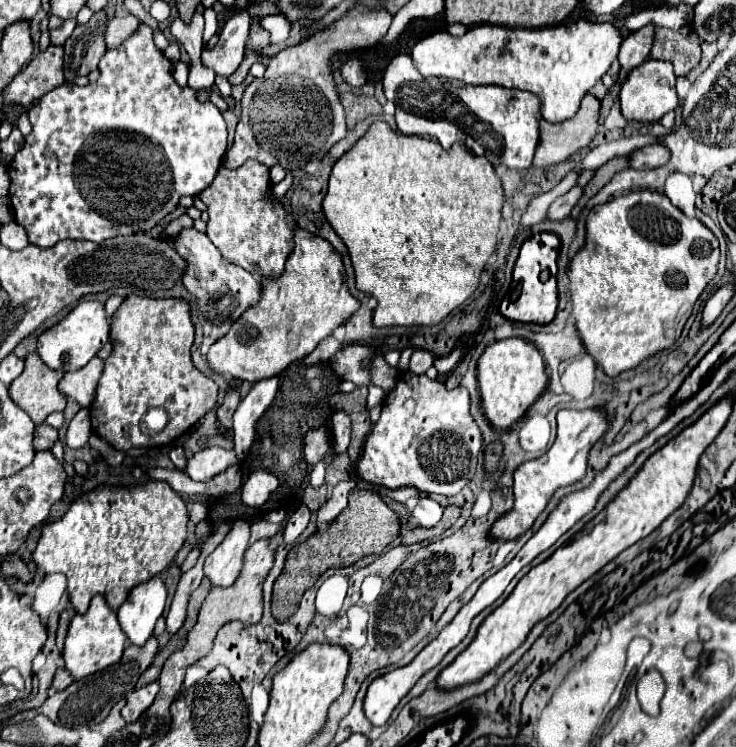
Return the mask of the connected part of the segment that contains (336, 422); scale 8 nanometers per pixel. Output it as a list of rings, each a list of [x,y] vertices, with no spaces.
[[[336,411],[332,415],[332,433],[334,433],[334,447],[336,453],[342,455],[350,447],[350,435],[352,435],[352,421],[344,411]]]

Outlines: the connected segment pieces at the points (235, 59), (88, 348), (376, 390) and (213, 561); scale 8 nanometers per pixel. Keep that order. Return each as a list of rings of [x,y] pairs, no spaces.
[[[240,11],[240,13],[232,15],[220,31],[218,45],[208,51],[202,51],[204,67],[212,69],[216,75],[230,77],[238,69],[238,65],[244,57],[248,27],[250,27],[248,11]]]
[[[82,301],[66,319],[62,319],[52,329],[44,331],[38,337],[38,355],[48,367],[56,367],[62,371],[78,371],[82,369],[110,339],[110,323],[104,311],[104,303],[100,301]]]
[[[370,385],[368,387],[368,409],[372,409],[372,407],[376,407],[376,405],[380,405],[382,401],[384,401],[384,391],[380,389],[380,387],[374,387],[374,385]]]
[[[236,521],[226,539],[206,557],[204,575],[210,579],[212,587],[230,587],[238,579],[244,567],[248,539],[250,539],[248,523]]]

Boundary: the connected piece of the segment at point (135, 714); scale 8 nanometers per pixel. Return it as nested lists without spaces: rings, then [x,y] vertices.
[[[154,681],[150,685],[134,691],[132,695],[128,695],[128,701],[126,701],[124,709],[122,709],[124,721],[126,723],[134,723],[140,717],[140,713],[146,711],[152,705],[152,701],[156,699],[158,691],[160,691],[160,685],[158,685],[158,681]]]

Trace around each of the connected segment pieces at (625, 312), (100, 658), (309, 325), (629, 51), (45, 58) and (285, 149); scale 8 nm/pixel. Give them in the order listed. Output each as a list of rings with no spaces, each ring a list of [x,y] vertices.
[[[630,191],[608,203],[594,205],[586,219],[586,245],[570,261],[570,295],[572,317],[584,341],[586,351],[604,369],[606,375],[616,377],[622,371],[636,369],[646,359],[674,345],[696,299],[714,279],[718,267],[718,239],[698,219],[686,217],[670,199],[656,191]]]
[[[102,595],[92,597],[90,601],[90,609],[84,615],[74,615],[68,627],[68,635],[66,635],[66,643],[62,649],[62,661],[64,661],[64,669],[74,677],[74,679],[84,679],[86,675],[104,671],[106,667],[118,663],[118,659],[122,657],[126,647],[126,635],[122,633],[118,619],[116,619],[116,611],[112,611]]]
[[[296,229],[294,241],[296,245],[286,261],[282,279],[266,279],[262,287],[260,303],[244,311],[242,317],[232,325],[232,329],[210,347],[208,351],[210,371],[218,375],[228,375],[238,381],[248,381],[248,383],[270,379],[282,373],[290,363],[310,355],[322,339],[330,337],[338,325],[346,323],[358,311],[360,303],[348,291],[346,277],[344,277],[344,265],[342,265],[340,255],[334,251],[334,247],[326,239],[316,237],[302,229]]]
[[[648,23],[646,27],[626,35],[622,49],[620,49],[620,57],[618,57],[618,61],[622,65],[620,79],[624,79],[632,67],[636,67],[636,65],[640,65],[642,61],[648,59],[650,47],[652,47],[652,41],[654,41],[654,29],[656,29],[654,23]]]
[[[50,45],[46,51],[38,53],[28,67],[24,67],[6,87],[4,103],[18,103],[30,107],[42,95],[60,87],[64,83],[64,49],[60,45]]]
[[[356,5],[348,15],[344,15],[336,23],[332,23],[322,33],[316,33],[314,37],[310,37],[294,47],[288,47],[288,49],[280,51],[276,57],[272,57],[266,67],[264,77],[254,79],[242,95],[242,115],[240,115],[240,121],[236,127],[234,145],[228,149],[228,153],[224,157],[224,167],[238,169],[246,159],[258,159],[266,167],[282,165],[288,171],[296,171],[296,169],[304,169],[306,163],[316,153],[322,159],[330,151],[330,147],[334,143],[338,143],[340,139],[344,139],[344,135],[346,135],[346,113],[344,113],[344,107],[342,107],[338,91],[336,91],[336,83],[334,83],[334,75],[332,75],[332,67],[330,67],[332,57],[338,57],[340,53],[354,53],[356,47],[376,45],[386,35],[390,23],[392,23],[392,15],[388,11],[384,11],[384,9],[372,11],[364,5]]]

